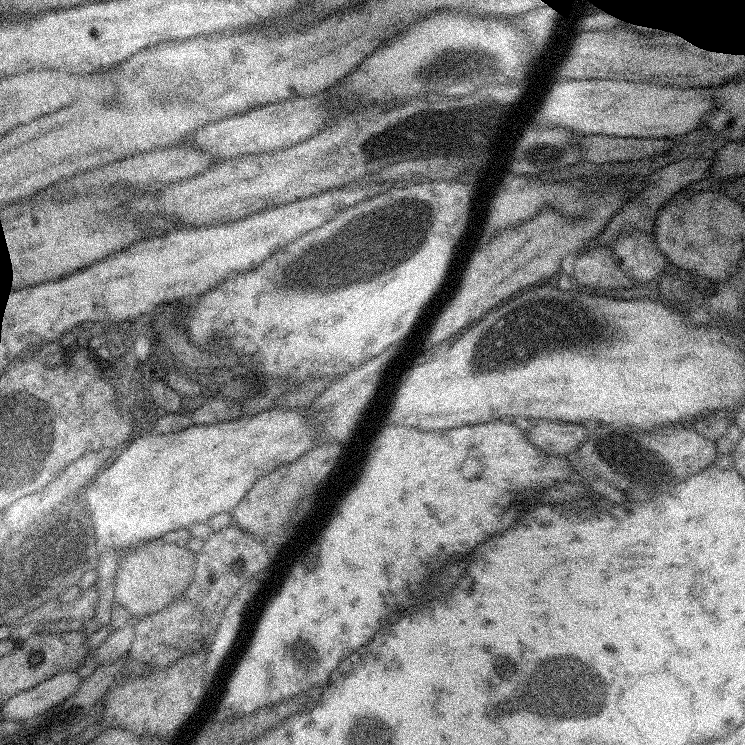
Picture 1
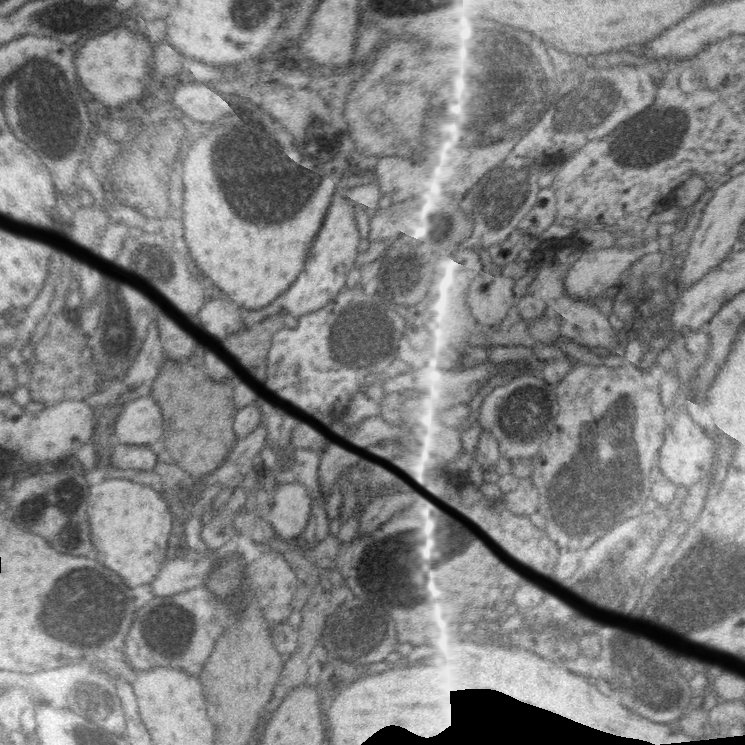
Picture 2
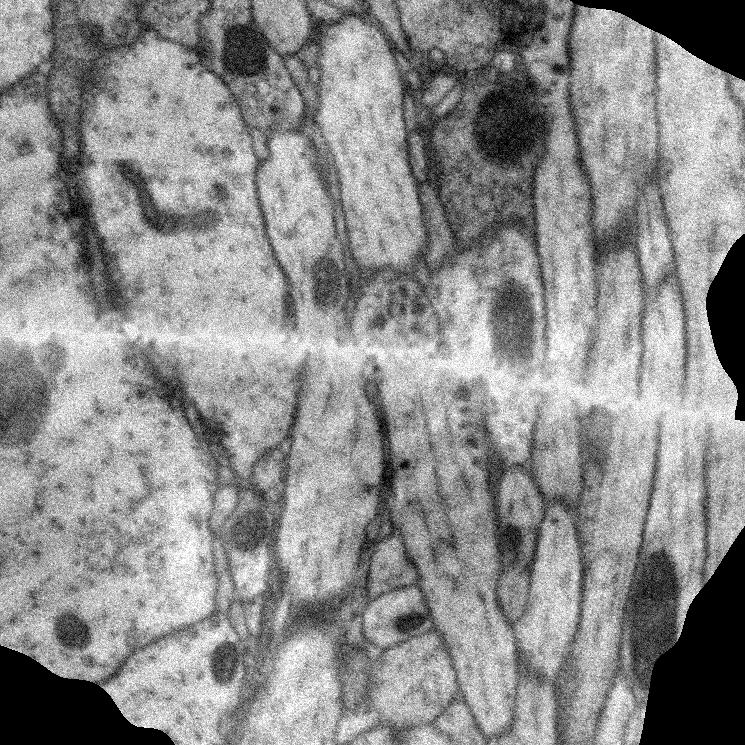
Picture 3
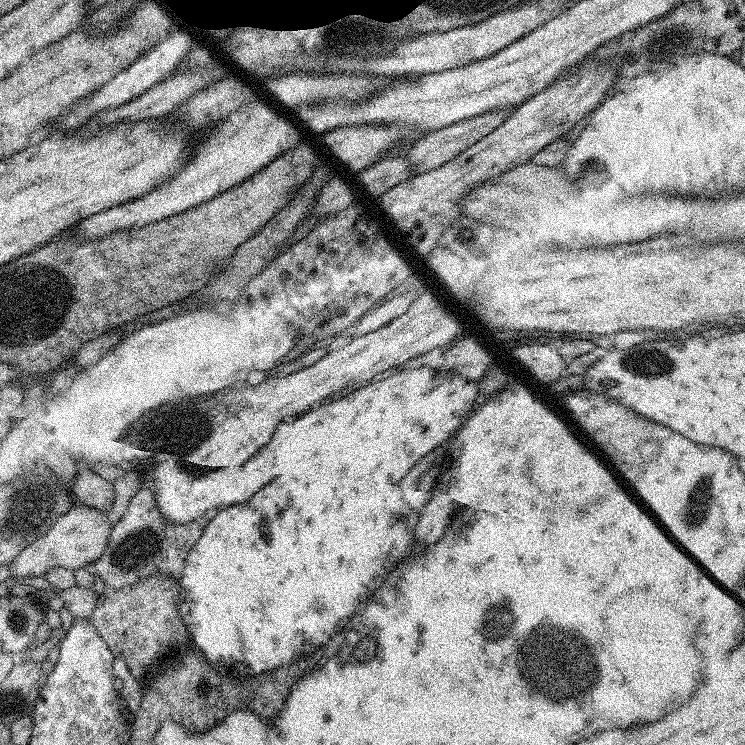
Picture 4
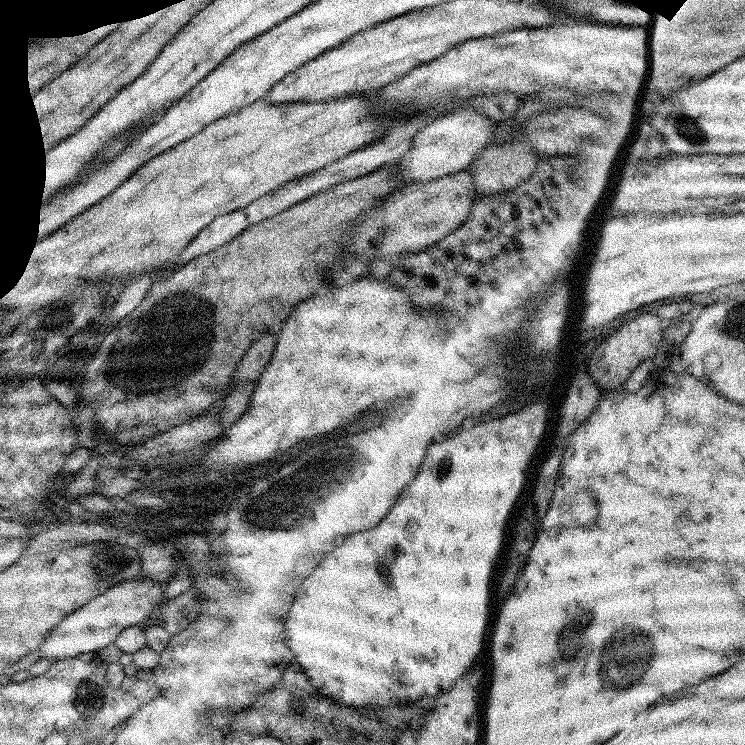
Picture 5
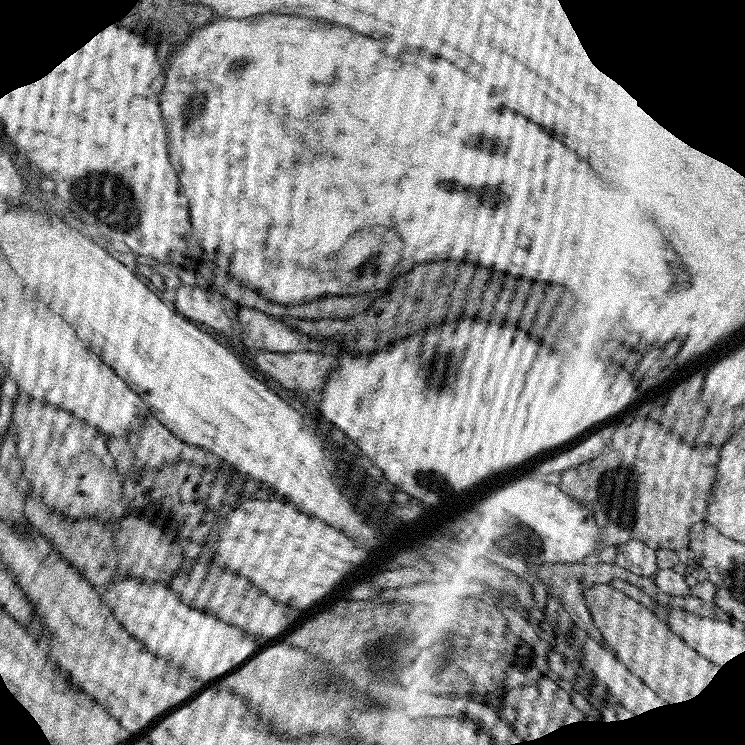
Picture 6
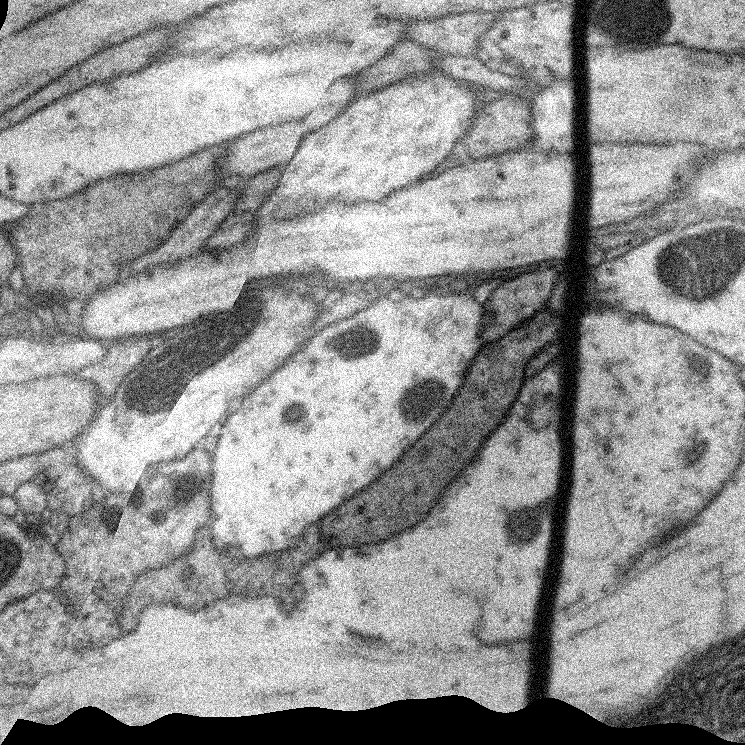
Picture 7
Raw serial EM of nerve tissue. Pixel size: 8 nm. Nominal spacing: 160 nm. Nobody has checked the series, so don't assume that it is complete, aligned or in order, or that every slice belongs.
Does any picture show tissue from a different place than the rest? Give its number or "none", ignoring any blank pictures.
2

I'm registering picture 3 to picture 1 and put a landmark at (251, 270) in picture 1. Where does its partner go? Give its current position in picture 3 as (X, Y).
(539, 214)

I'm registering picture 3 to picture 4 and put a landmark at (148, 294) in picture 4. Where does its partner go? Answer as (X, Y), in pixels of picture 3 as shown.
(472, 242)

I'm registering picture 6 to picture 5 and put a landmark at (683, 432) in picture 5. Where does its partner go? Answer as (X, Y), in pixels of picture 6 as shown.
(220, 202)

